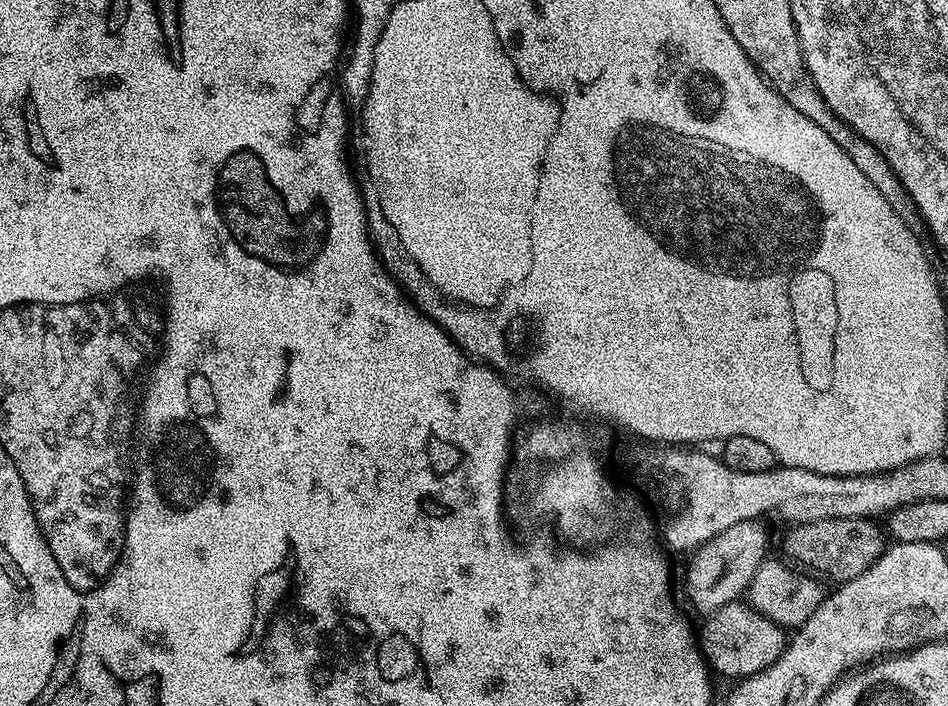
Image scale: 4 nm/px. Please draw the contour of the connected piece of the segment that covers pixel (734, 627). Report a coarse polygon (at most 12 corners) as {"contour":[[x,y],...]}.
{"contour":[[747,602],[712,613],[698,643],[713,673],[769,668],[785,629]]}

